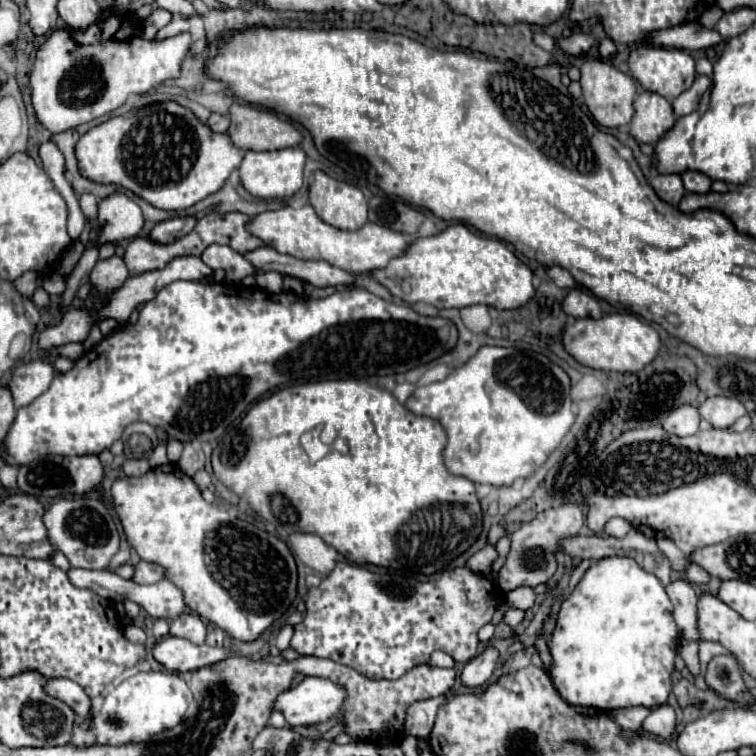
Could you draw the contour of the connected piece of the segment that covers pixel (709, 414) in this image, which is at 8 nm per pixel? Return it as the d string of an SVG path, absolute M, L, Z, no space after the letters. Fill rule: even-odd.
M711 396L711 398L707 398L699 406L699 412L701 412L701 418L709 420L715 428L727 428L737 418L747 414L745 406L739 400L725 398L725 396Z

